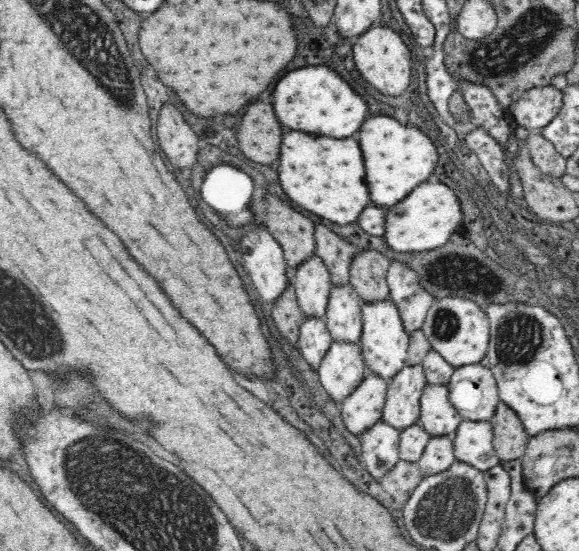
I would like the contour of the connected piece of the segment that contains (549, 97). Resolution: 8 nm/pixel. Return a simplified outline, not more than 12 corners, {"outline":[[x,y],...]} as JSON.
{"outline":[[533,87],[508,108],[516,125],[542,129],[561,112],[563,93]]}

